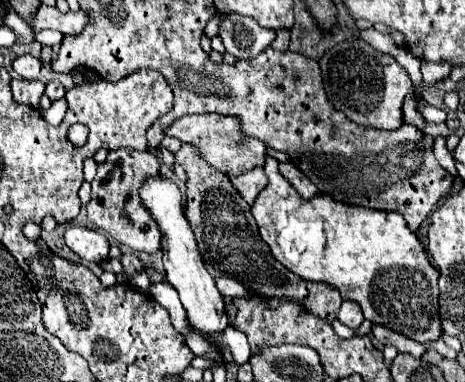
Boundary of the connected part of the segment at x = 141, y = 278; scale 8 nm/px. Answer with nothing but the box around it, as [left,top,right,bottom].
[130,269,152,293]

